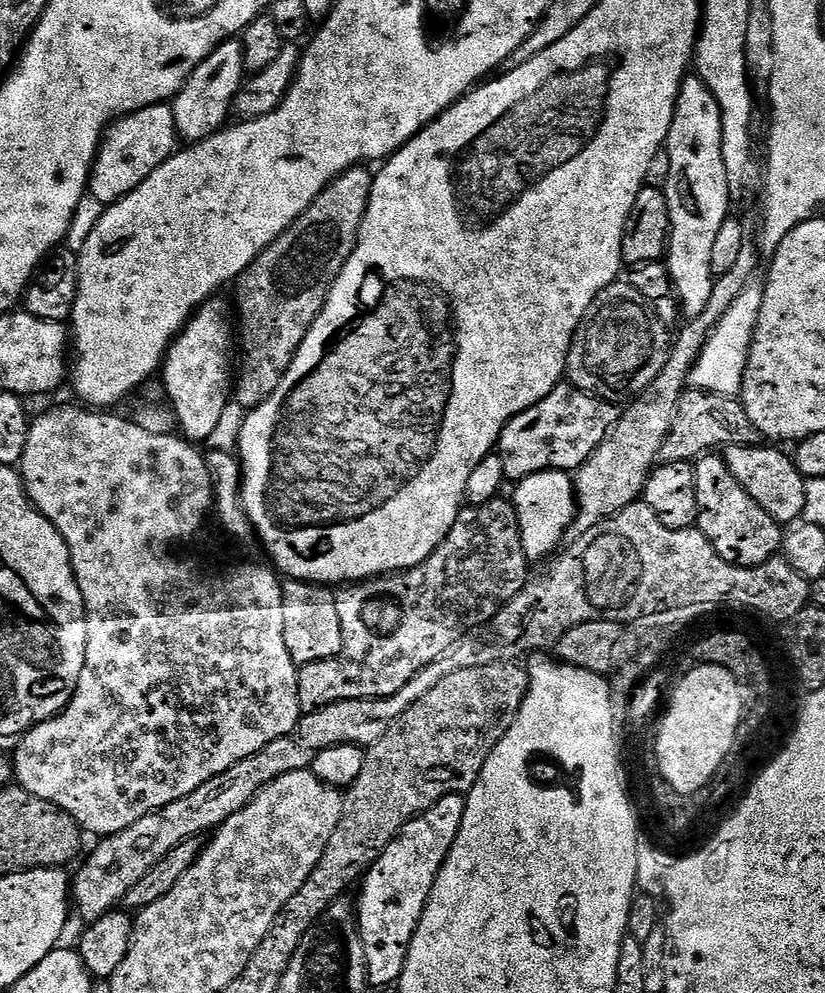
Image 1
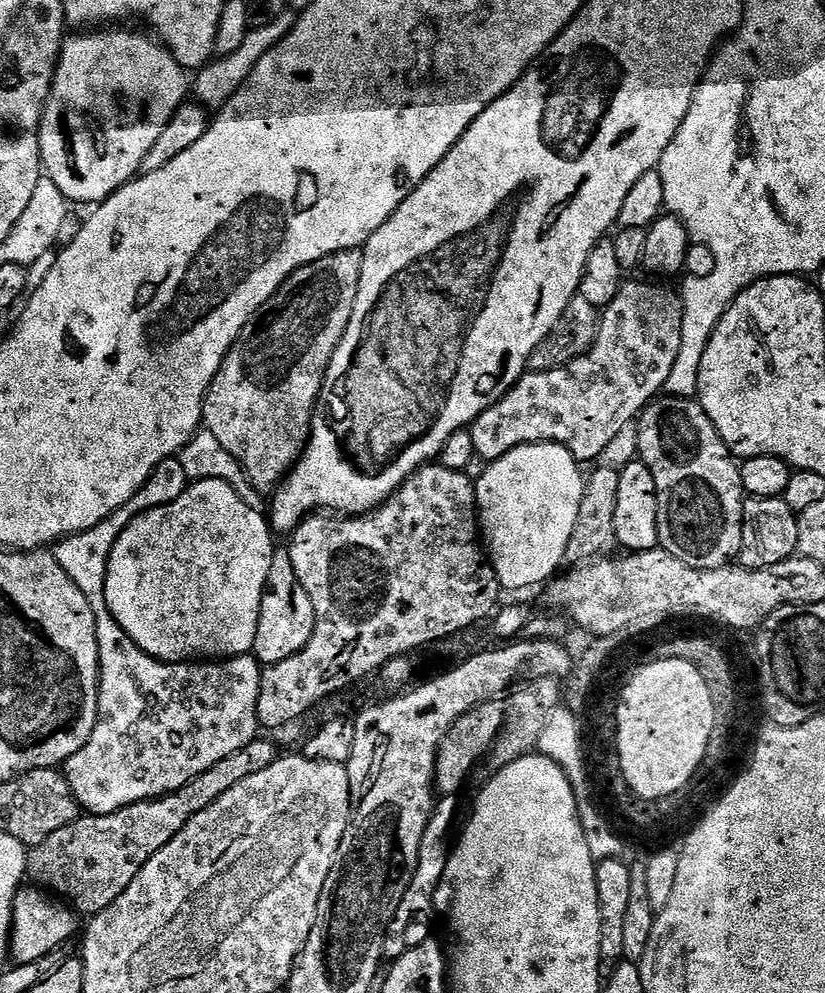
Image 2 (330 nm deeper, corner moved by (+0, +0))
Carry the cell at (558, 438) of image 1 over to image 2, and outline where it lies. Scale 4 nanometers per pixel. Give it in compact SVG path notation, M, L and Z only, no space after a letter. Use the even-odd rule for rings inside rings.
M630 280L621 283L618 294L603 309L596 340L584 355L575 356L561 368L521 376L500 401L475 420L470 426L470 445L477 457L491 462L524 444L561 444L578 462L599 461L618 430L629 427L645 406L664 392L666 378L670 378L674 362L678 362L678 350L682 350L684 301L668 288Z

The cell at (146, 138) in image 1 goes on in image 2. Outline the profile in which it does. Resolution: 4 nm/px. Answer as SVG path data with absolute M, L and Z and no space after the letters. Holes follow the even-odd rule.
M92 30L89 36L69 35L60 47L60 61L56 63L56 76L52 80L52 92L48 95L48 104L44 108L44 116L40 120L40 162L47 179L50 179L62 192L66 200L80 204L92 204L99 206L108 197L113 196L117 190L127 184L140 172L142 162L146 154L150 154L150 146L158 142L162 130L166 130L166 122L174 118L174 114L180 109L190 96L190 76L182 65L172 56L163 43L157 42L151 35L143 36L140 32L100 32L104 30Z

